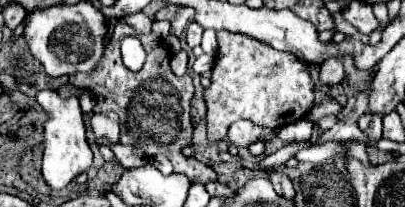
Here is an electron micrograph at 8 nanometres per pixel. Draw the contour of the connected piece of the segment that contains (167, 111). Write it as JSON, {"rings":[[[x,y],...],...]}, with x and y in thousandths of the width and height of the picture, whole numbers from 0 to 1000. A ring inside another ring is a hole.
{"rings":[[[311,111],[286,121],[286,188],[272,188],[262,217],[262,256],[242,304],[232,353],[188,353],[168,372],[168,391],[193,425],[212,425],[237,478],[232,546],[281,536],[296,565],[296,681],[331,700],[360,739],[360,758],[405,749],[430,797],[435,836],[454,836],[474,884],[509,894],[514,874],[538,874],[538,836],[489,787],[484,768],[454,758],[449,720],[474,691],[474,575],[469,575],[469,478],[479,449],[469,362],[430,362],[420,333],[420,256],[410,246],[395,179],[380,159],[346,169]],[[311,179],[341,179],[365,256],[365,285],[346,343],[321,343],[301,304],[296,208]]]}

